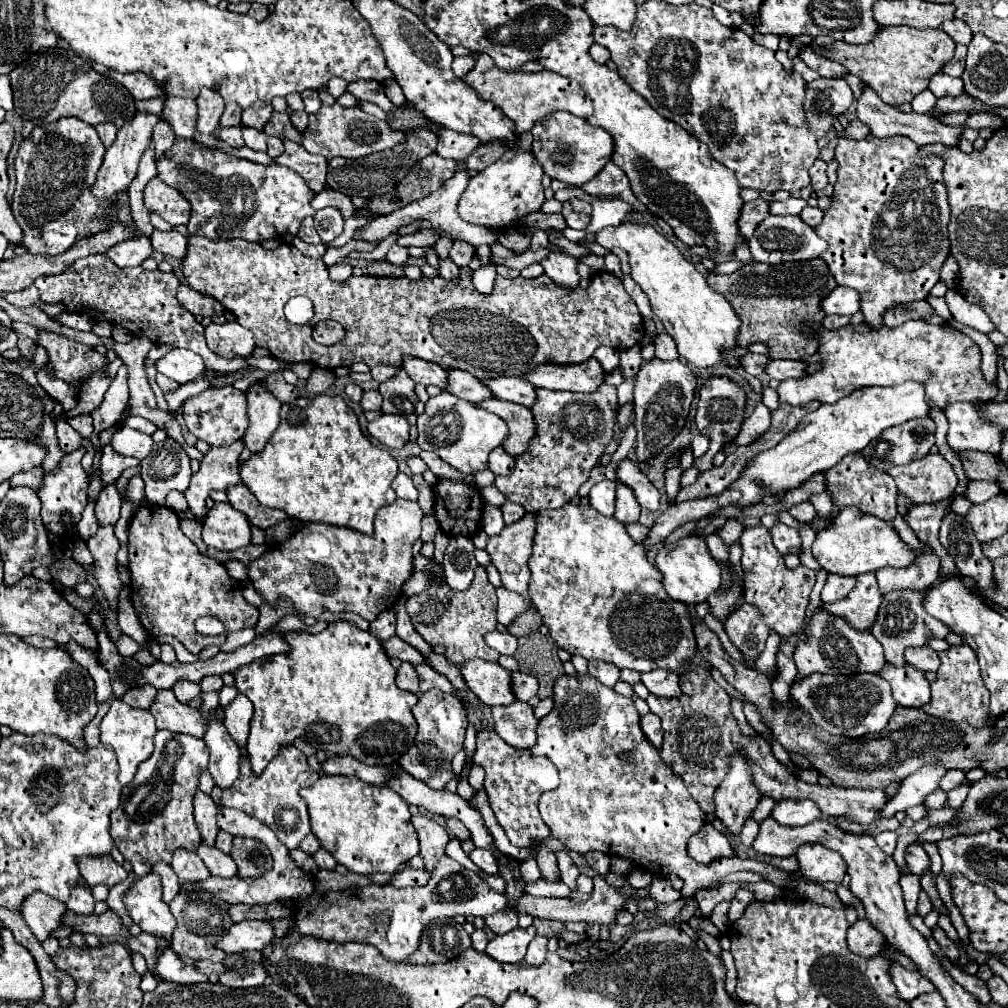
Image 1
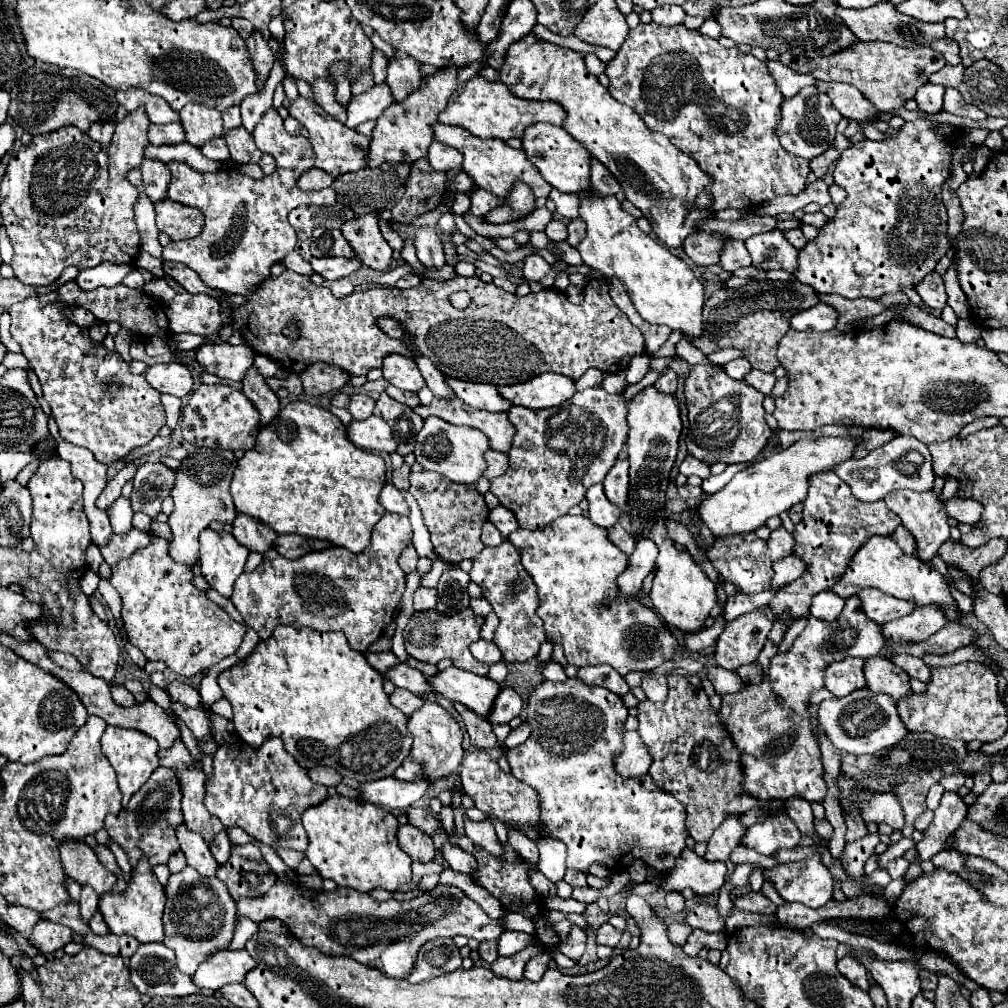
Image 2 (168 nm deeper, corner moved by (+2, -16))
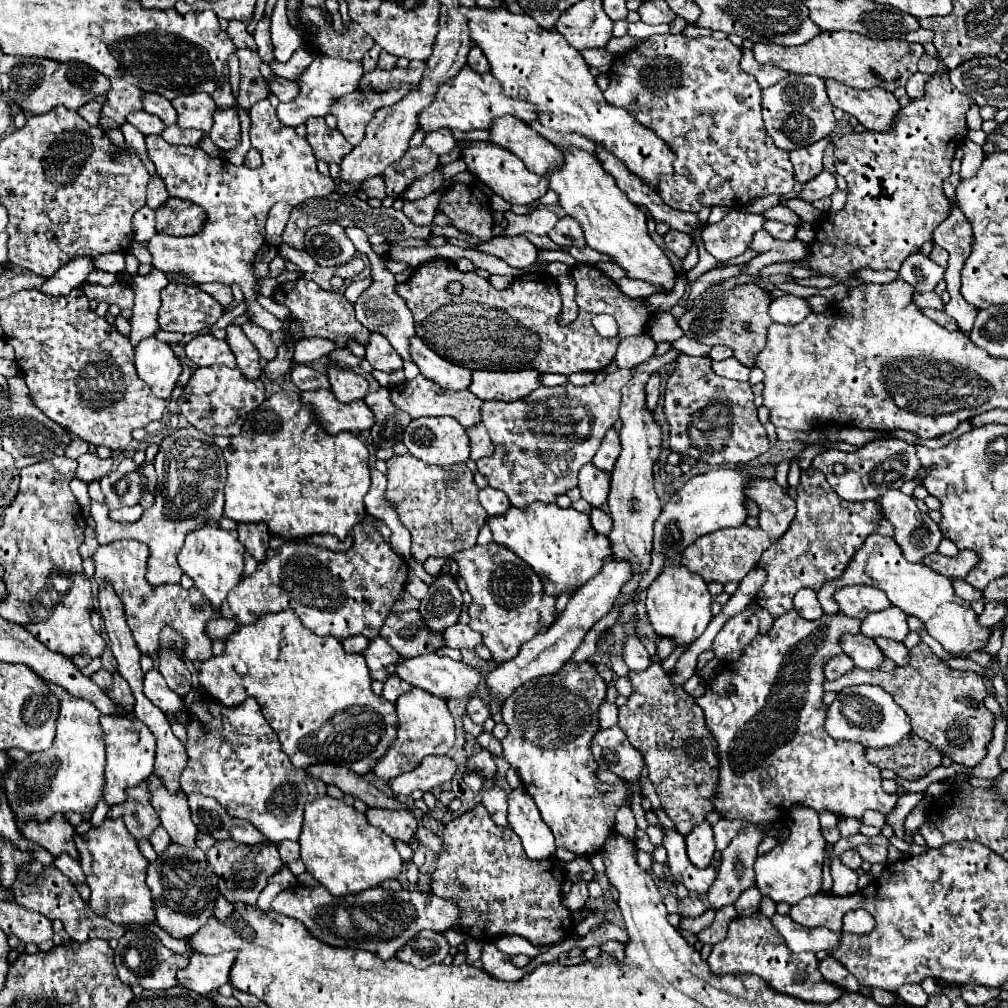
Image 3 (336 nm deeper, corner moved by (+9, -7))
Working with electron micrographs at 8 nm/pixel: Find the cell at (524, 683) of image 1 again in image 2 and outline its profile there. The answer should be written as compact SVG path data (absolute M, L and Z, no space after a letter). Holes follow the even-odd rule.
M503 688L497 694L497 700L493 702L493 712L489 712L485 720L489 720L489 724L507 724L511 718L519 716L521 710L523 700L519 698L519 694L513 692L513 688Z

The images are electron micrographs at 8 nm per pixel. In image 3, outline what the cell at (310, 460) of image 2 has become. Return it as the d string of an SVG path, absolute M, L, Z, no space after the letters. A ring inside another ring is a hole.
M296 391L274 393L246 417L242 433L232 437L230 445L224 449L224 459L228 465L228 479L224 487L226 517L234 519L236 523L262 521L268 525L270 533L284 539L330 533L340 541L344 541L350 529L366 517L364 495L370 489L370 453L366 445L354 433L330 435L322 431L324 427L314 417L316 415L310 405L302 403Z

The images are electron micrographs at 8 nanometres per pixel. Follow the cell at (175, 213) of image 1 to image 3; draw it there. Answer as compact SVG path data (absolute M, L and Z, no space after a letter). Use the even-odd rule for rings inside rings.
M170 197L156 209L156 231L166 235L194 235L202 229L206 213L186 199Z

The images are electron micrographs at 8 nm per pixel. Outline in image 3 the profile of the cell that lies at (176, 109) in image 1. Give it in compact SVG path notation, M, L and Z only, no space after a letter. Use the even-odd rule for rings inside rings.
M134 111L128 115L128 123L132 123L138 131L142 131L144 135L160 135L166 125L162 123L162 119L146 113L146 111Z

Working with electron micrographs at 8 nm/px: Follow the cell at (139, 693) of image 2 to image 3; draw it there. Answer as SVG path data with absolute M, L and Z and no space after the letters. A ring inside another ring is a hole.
M114 673L114 687L110 691L106 691L110 695L110 699L122 703L128 711L134 707L134 695L130 691L130 685L126 683L126 679L120 673Z

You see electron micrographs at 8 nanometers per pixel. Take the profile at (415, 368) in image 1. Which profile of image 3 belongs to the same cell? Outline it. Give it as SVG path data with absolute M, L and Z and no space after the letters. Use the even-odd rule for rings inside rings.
M378 333L370 335L370 343L366 347L366 359L370 361L370 365L374 369L380 369L380 371L386 371L386 373L394 373L394 371L404 367L402 357Z

